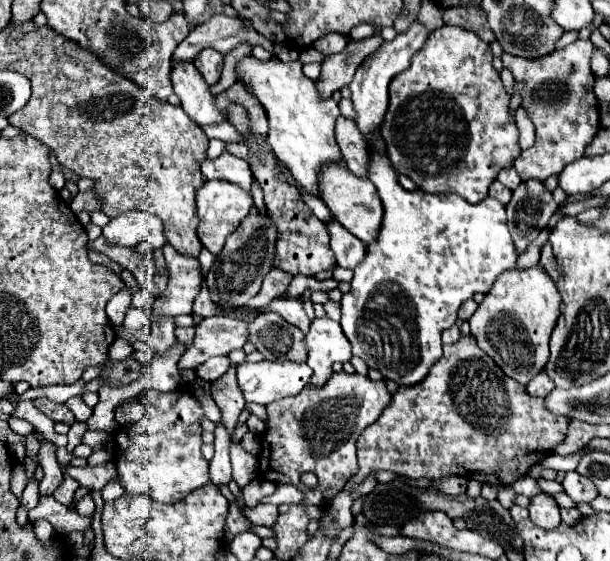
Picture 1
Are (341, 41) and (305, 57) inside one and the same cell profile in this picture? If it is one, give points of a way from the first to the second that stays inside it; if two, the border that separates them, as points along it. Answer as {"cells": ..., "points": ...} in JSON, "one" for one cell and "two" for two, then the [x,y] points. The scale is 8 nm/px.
{"cells":"two","points":[[312,46],[314,47],[314,49],[316,49],[316,51],[322,53],[322,55],[328,56]]}

